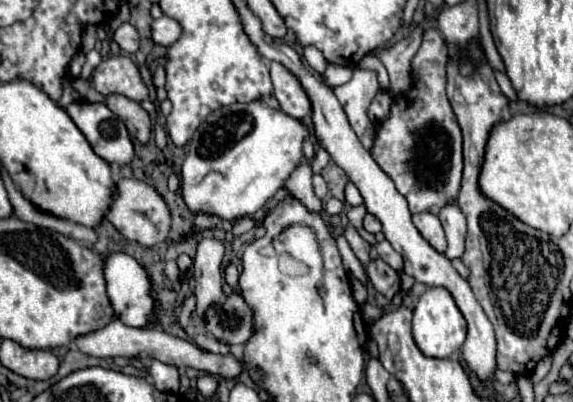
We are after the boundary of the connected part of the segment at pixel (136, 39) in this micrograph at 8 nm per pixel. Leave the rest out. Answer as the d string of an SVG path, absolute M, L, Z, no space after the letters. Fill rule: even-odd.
M124 22L116 32L114 32L114 42L128 54L134 54L138 48L140 48L140 36L138 36L138 30Z

